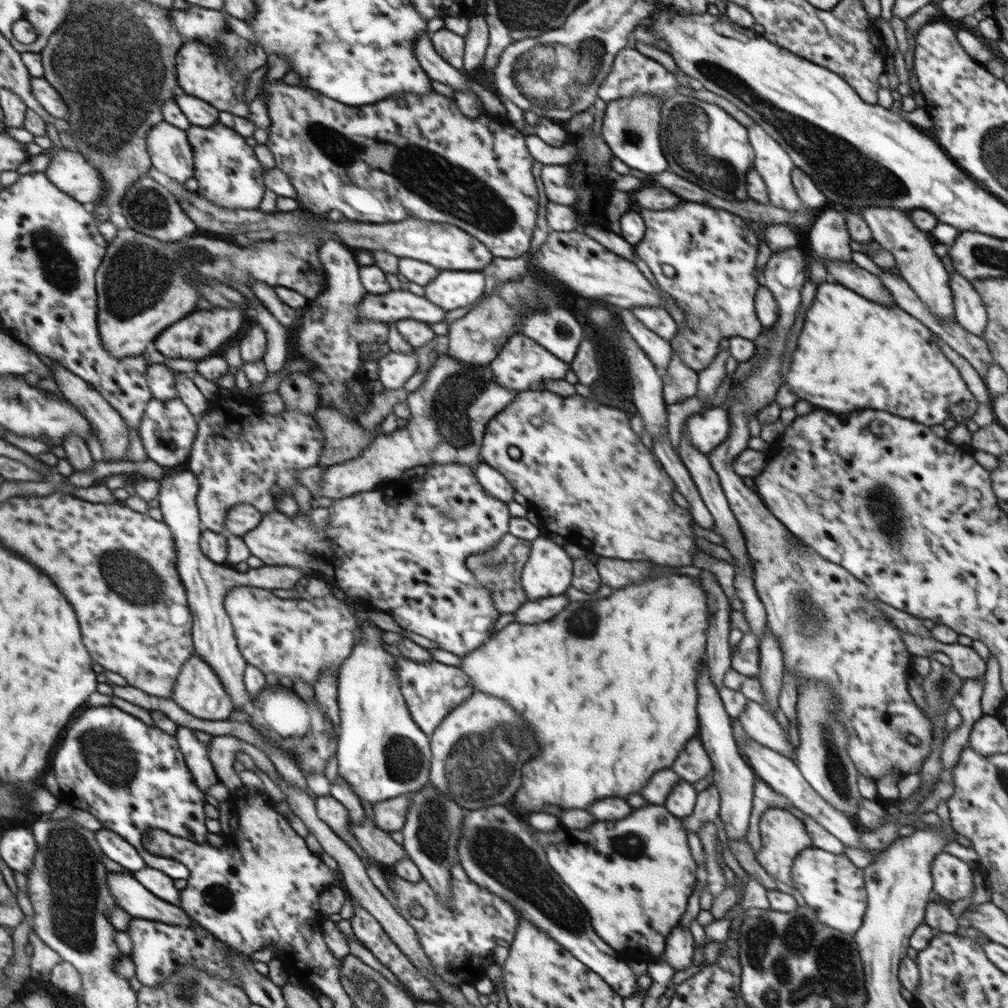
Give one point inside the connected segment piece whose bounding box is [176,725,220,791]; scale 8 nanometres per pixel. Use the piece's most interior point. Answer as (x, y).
(195, 753)

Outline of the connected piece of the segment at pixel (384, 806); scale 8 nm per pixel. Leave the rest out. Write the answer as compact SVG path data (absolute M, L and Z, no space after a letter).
M400 795L392 799L384 799L379 803L372 804L374 810L374 824L380 830L392 831L401 830L406 821L411 800L409 795Z

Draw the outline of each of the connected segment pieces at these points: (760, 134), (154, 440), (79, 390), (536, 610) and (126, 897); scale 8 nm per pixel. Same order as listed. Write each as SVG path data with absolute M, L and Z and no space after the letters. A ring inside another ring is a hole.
M752 124L747 128L748 139L755 152L755 163L753 168L758 171L767 188L768 199L771 204L788 212L806 212L808 207L800 201L800 196L796 194L796 189L791 181L792 171L796 169L790 155L780 146L772 136L764 132L758 124Z
M178 397L170 400L156 400L152 398L147 404L146 414L142 418L142 422L138 428L140 438L143 442L147 457L154 460L160 466L174 467L178 464L186 463L191 454L194 439L197 435L197 418L189 411L189 408Z
M52 360L54 367L53 370L55 382L59 389L63 392L65 398L75 405L80 412L91 423L91 428L94 428L95 436L97 436L102 448L106 450L106 454L110 460L122 461L127 454L128 447L131 444L130 428L127 421L123 419L123 415L100 393L89 381L85 381L83 377L76 376L71 369L64 368L58 360Z
M562 594L548 596L540 600L527 600L522 607L516 611L514 622L518 624L540 624L564 611L570 605L570 598Z
M131 871L110 874L108 885L118 906L132 917L175 925L191 923L190 916L181 906L174 906L152 894L133 877Z

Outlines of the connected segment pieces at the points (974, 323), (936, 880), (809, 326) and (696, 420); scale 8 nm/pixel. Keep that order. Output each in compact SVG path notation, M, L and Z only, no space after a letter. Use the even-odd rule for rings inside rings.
M956 271L949 274L949 283L953 294L955 320L962 328L984 338L988 317L978 291L968 279Z
M942 851L931 864L933 891L952 902L972 896L975 890L972 881L973 868L972 865Z
M838 282L818 285L797 338L796 350L792 352L785 382L799 396L799 400L814 404L814 408L836 414L850 414L864 408L884 410L930 427L948 419L964 423L972 419L978 408L978 402L970 393L958 368L942 353L940 345L925 324L896 304L884 306L872 302Z
M712 407L692 414L684 424L691 445L706 455L726 440L731 426L731 417L725 407Z

